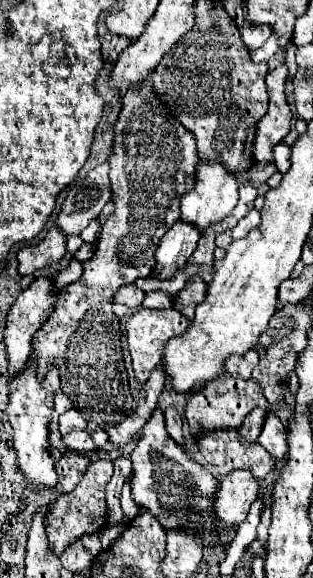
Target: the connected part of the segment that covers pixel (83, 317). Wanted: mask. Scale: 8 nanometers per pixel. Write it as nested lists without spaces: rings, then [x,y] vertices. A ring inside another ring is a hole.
[[[146,80],[140,92],[130,92],[116,122],[116,160],[110,162],[116,212],[104,222],[94,256],[84,262],[84,274],[78,282],[56,292],[52,314],[32,338],[38,380],[44,380],[48,370],[56,366],[64,394],[92,428],[118,426],[132,412],[132,394],[120,346],[120,320],[112,312],[114,294],[120,286],[152,274],[156,246],[180,218],[180,198],[194,188],[198,166],[192,132],[184,130],[174,116],[168,116],[150,90],[152,82]],[[118,254],[138,256],[120,258]]]

